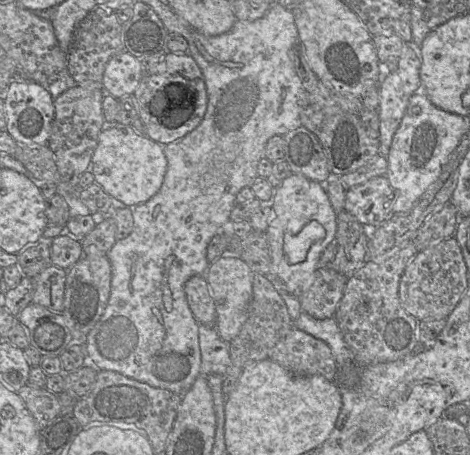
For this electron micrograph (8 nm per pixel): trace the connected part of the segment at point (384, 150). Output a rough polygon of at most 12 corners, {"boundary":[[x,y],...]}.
{"boundary":[[405,42],[379,83],[379,153],[388,156],[410,97],[421,91],[421,51]]}

